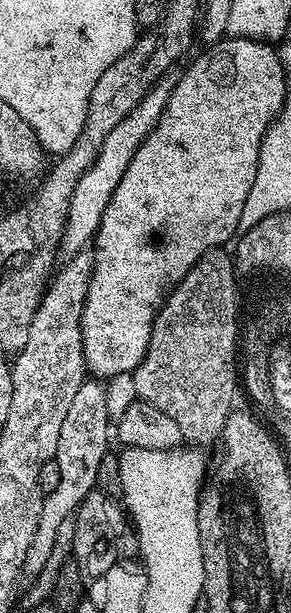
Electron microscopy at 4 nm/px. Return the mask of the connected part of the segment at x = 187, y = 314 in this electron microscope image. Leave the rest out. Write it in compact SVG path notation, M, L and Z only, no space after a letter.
M211 248L206 251L206 253L196 261L192 269L185 274L185 277L180 280L177 286L173 288L169 297L162 303L161 309L155 312L153 327L149 335L149 343L145 351L145 356L142 358L142 362L138 364L137 369L134 372L131 372L139 398L152 404L152 406L160 412L166 413L166 415L171 417L178 427L180 427L183 438L192 443L200 442L198 440L210 441L213 438L215 440L221 434L227 417L234 407L234 404L232 403L234 401L236 387L239 388L240 385L238 378L238 357L236 361L236 355L238 356L238 338L240 335L238 295L236 293L236 265L231 254L228 251L227 253L225 251L227 250L224 250L223 248Z

